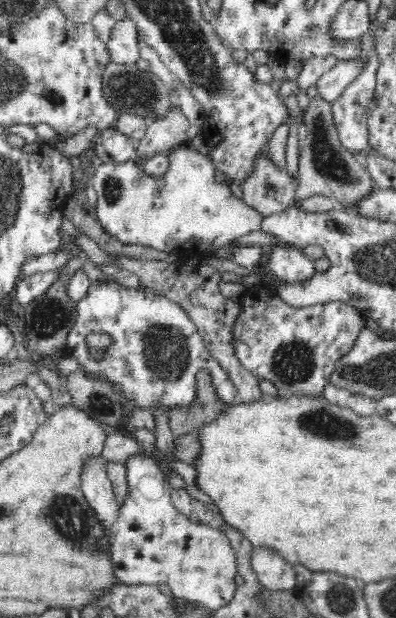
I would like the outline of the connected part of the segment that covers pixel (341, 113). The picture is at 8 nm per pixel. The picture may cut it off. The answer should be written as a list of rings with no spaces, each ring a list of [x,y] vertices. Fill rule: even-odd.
[[[377,54],[371,58],[372,66],[355,82],[352,82],[341,96],[331,103],[332,117],[339,140],[353,154],[369,146],[368,108],[372,104],[372,92],[376,87]]]

